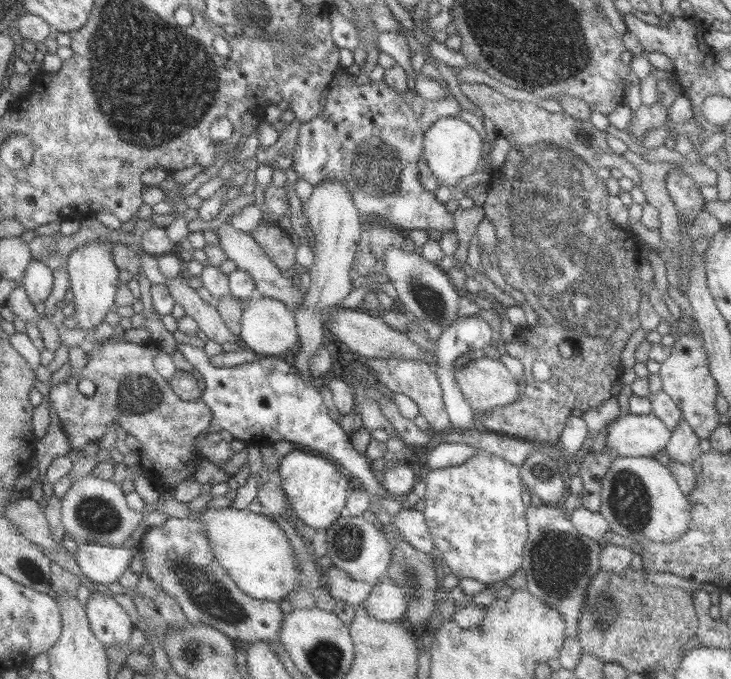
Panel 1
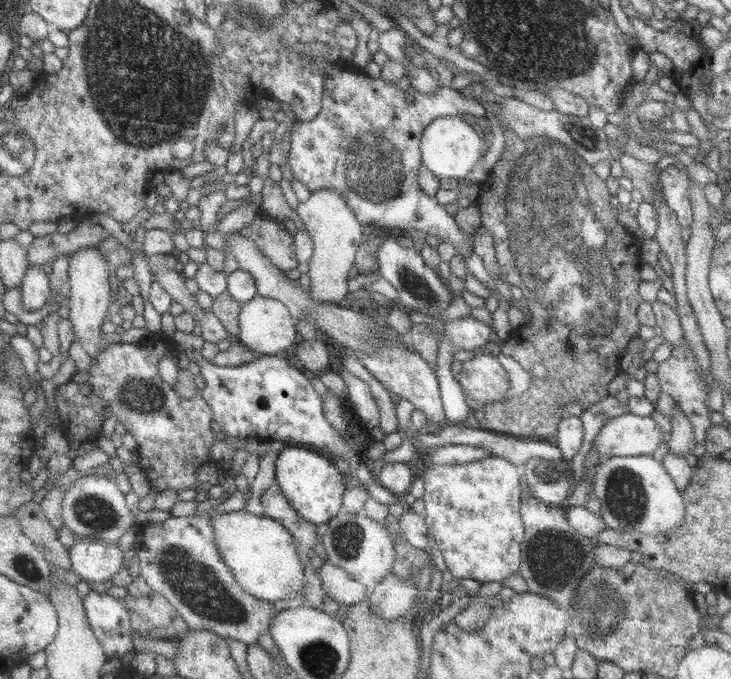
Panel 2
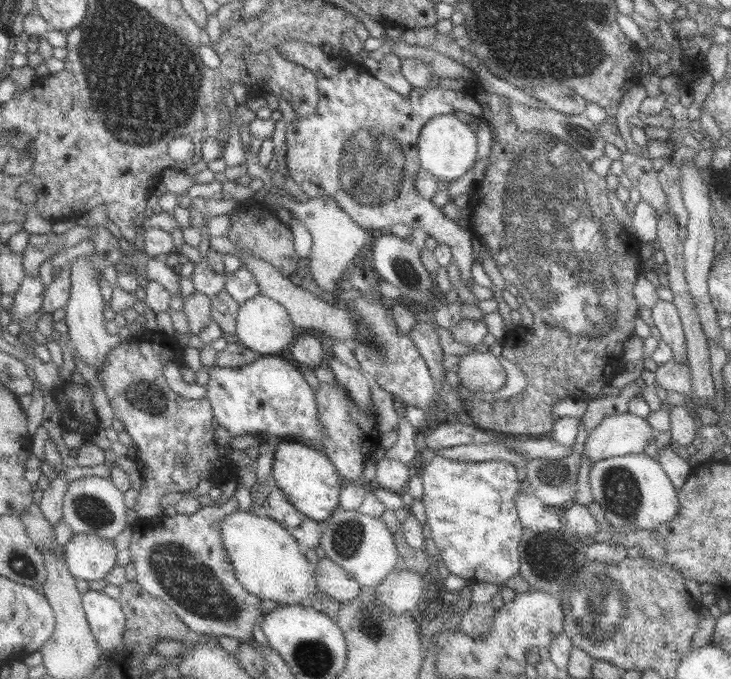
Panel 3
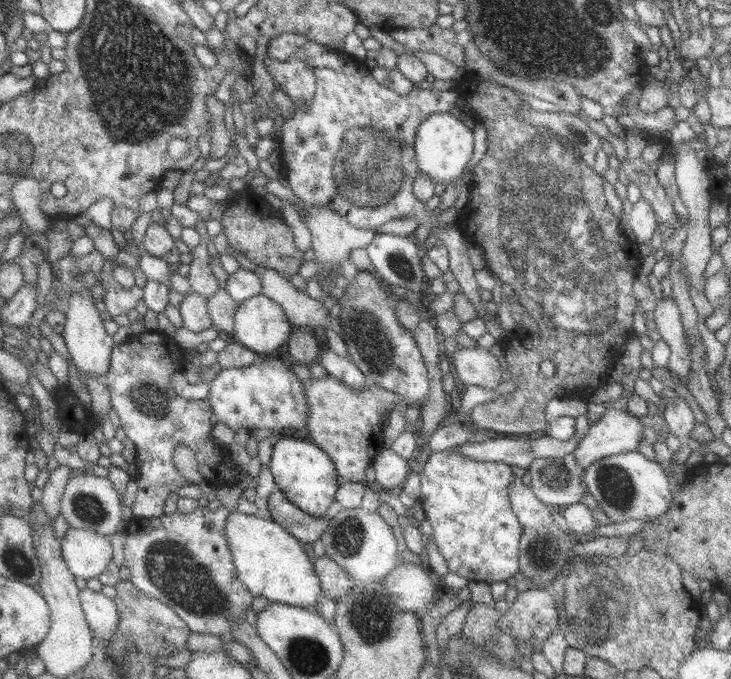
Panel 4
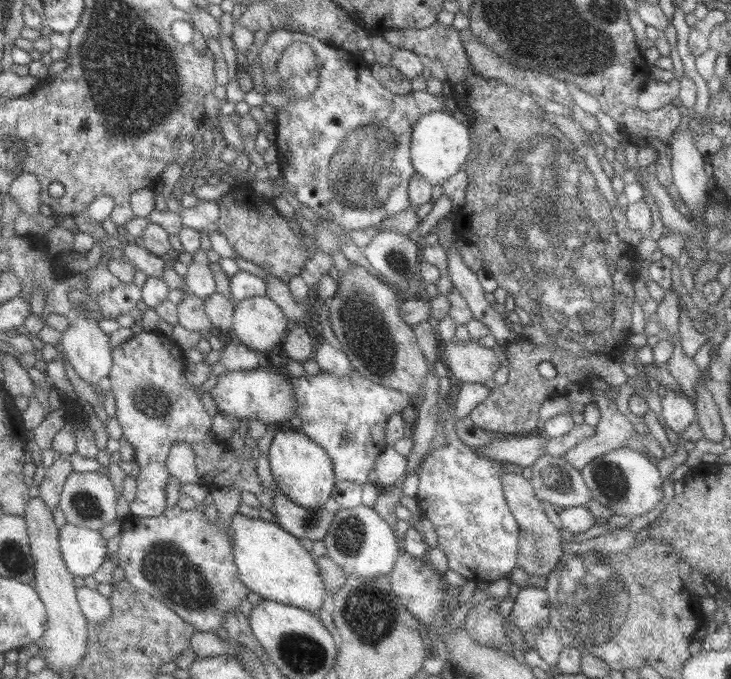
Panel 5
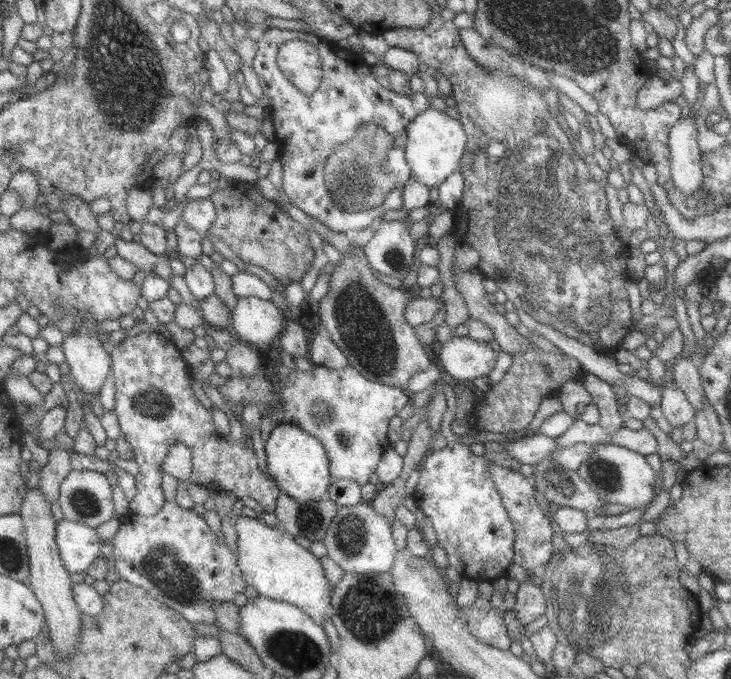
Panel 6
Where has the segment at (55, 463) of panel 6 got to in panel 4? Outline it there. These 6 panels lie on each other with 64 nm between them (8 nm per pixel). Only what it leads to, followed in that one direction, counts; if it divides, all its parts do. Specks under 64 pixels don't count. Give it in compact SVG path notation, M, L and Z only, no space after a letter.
M57 466L53 472L50 472L50 477L41 491L41 504L48 518L53 522L59 515L62 515L61 502L72 472L73 470L68 466Z

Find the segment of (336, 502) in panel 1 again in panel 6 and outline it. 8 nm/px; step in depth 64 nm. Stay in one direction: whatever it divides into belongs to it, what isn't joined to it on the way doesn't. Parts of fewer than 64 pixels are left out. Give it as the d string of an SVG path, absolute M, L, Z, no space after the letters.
M288 422L275 426L263 447L266 456L266 473L273 478L273 482L285 495L301 504L327 498L331 478L324 448L317 439Z

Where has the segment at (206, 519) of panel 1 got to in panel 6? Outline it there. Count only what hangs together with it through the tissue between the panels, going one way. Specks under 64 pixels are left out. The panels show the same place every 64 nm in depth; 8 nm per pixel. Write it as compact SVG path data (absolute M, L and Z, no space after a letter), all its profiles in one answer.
M236 516L235 555L243 579L259 596L285 602L304 612L315 624L323 624L325 607L330 602L330 588L323 567L308 549L301 547L278 526L267 526L258 519Z

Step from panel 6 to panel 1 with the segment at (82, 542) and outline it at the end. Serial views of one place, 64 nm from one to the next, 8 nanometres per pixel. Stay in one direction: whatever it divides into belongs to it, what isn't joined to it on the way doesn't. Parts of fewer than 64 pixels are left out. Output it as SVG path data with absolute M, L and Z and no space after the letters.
M79 544L75 558L86 577L105 587L119 582L133 562L133 554L127 546L102 544Z

